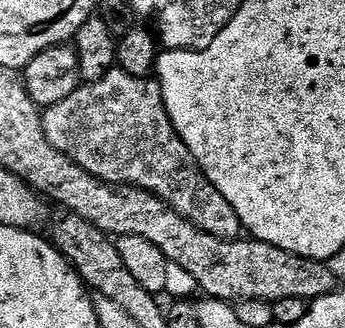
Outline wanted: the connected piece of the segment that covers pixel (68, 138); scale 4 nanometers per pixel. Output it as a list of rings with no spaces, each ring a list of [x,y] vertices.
[[[114,68],[103,80],[82,84],[67,100],[44,107],[41,123],[47,140],[91,176],[111,186],[137,186],[151,192],[211,236],[230,240],[242,237],[235,208],[207,180],[175,132],[163,104],[161,83],[153,78],[136,78]]]

